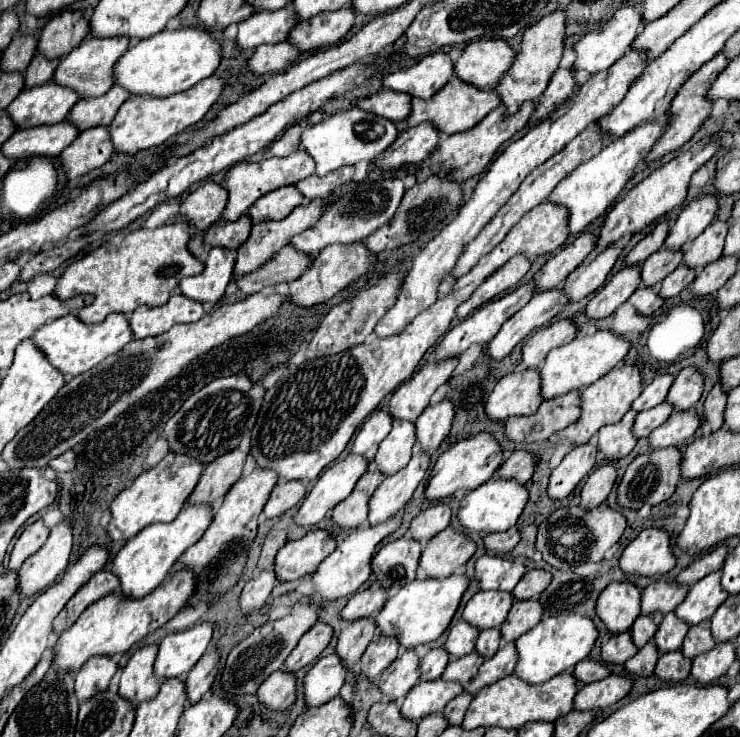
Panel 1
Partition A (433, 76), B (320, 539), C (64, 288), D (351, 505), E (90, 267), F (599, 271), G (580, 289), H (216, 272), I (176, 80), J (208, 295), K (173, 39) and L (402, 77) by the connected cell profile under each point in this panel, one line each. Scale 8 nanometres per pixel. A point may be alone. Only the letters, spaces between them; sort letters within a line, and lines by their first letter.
A L
B
C E
D
F G
H J
I K

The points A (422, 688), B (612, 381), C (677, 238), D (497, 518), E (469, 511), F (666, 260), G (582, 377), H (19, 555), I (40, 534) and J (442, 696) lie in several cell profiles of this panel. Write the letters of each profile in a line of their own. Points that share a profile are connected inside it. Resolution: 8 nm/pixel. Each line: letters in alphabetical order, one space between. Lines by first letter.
A J
B
C
D E
F
G
H I

